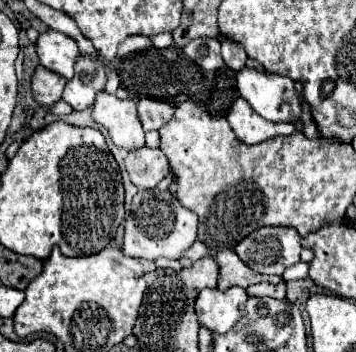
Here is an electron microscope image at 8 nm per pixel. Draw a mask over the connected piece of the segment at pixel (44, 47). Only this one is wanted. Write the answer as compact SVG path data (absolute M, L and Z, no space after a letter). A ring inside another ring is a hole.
M44 31L36 41L36 53L40 65L70 79L74 75L74 61L80 55L78 45L74 39L66 37L60 31Z

